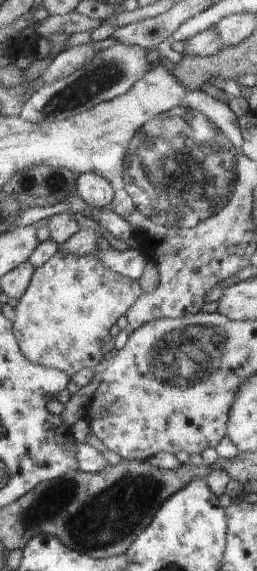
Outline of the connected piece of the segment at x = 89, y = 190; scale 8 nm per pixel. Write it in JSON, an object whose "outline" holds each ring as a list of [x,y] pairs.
{"outline":[[[82,173],[78,178],[79,196],[94,209],[110,208],[115,198],[113,184],[98,173]]]}

